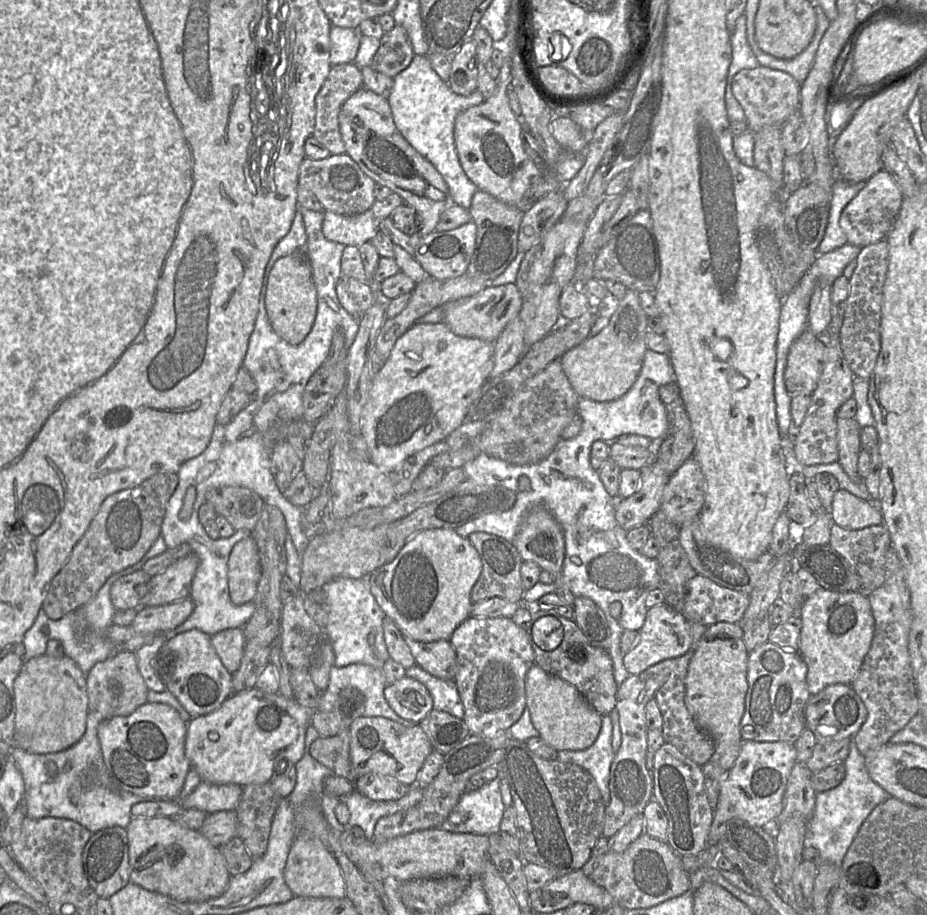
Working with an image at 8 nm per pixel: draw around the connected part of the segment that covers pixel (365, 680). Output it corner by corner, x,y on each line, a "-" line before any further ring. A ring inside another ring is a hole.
351,664
341,668
333,666
330,670
328,687
321,694
316,711
332,711
339,693
345,688
355,688
364,696
363,717
384,717
405,727
417,725
399,717
390,708
384,695
386,686
387,682
382,669
364,664

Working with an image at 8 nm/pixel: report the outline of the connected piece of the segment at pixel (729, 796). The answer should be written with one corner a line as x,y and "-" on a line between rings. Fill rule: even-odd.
744,741
733,766
726,772
719,787
707,845
724,839
731,819
741,819
757,827
766,827
780,814
788,777
797,762
795,745
788,742

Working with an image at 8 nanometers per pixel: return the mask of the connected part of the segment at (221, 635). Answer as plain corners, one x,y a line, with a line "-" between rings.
233,628
221,631
211,636
212,645
223,666
233,674
241,663
246,639
243,628

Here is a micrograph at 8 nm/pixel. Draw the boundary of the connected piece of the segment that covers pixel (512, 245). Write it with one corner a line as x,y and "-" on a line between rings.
480,189
473,196
469,212
477,227
477,238
466,274
484,281
493,281
517,255
518,234
524,212

